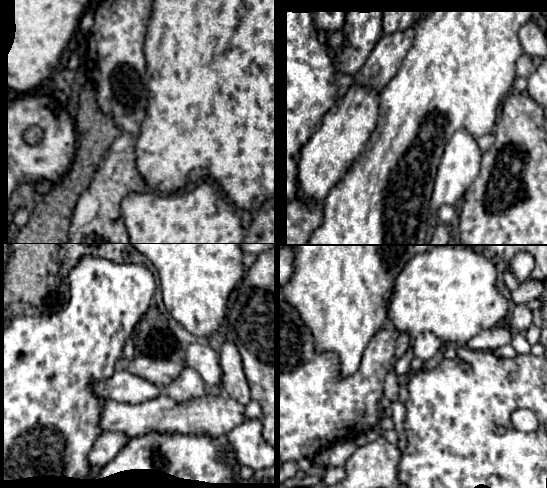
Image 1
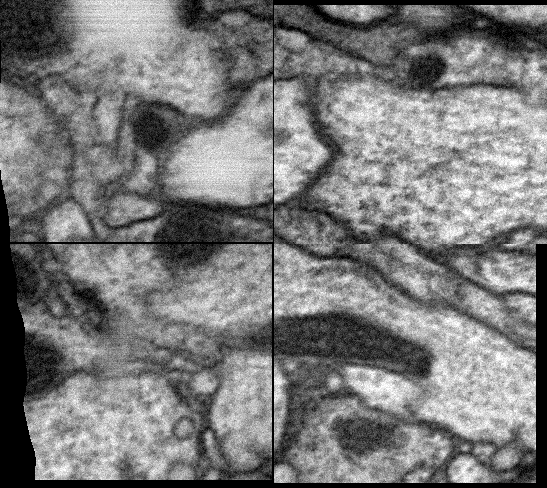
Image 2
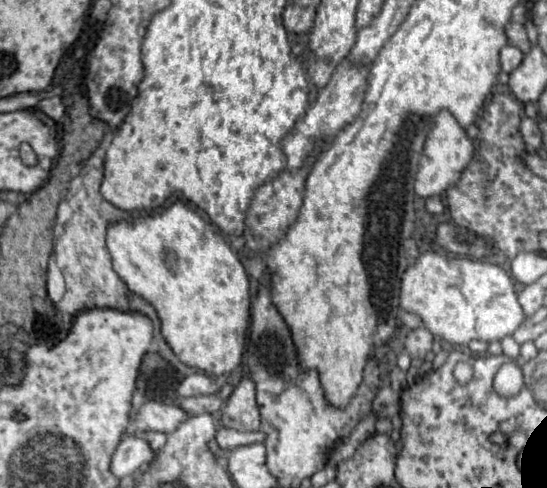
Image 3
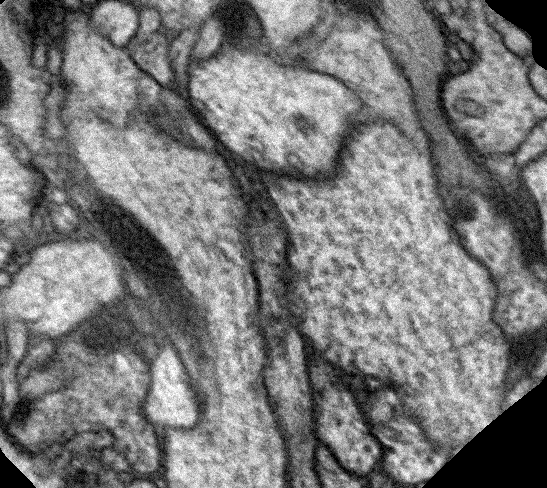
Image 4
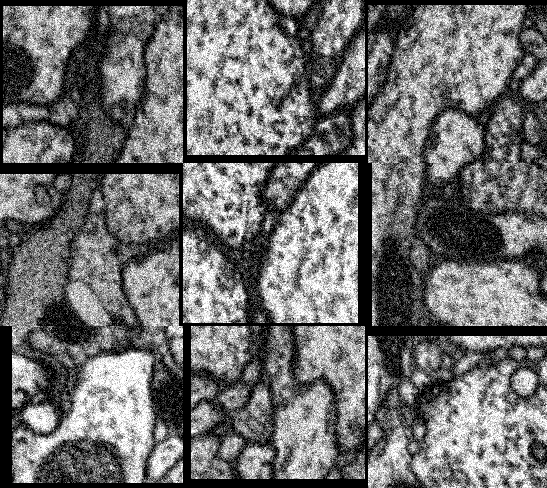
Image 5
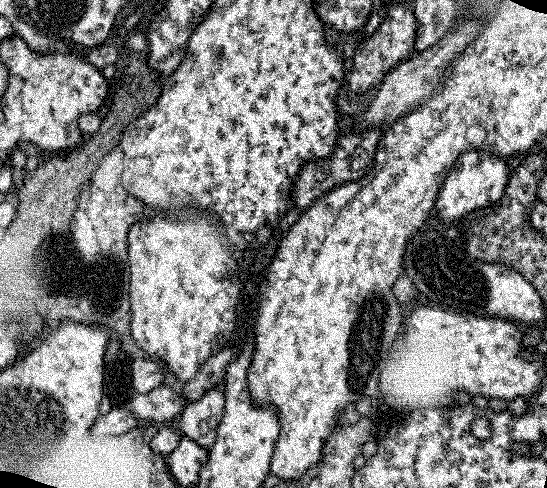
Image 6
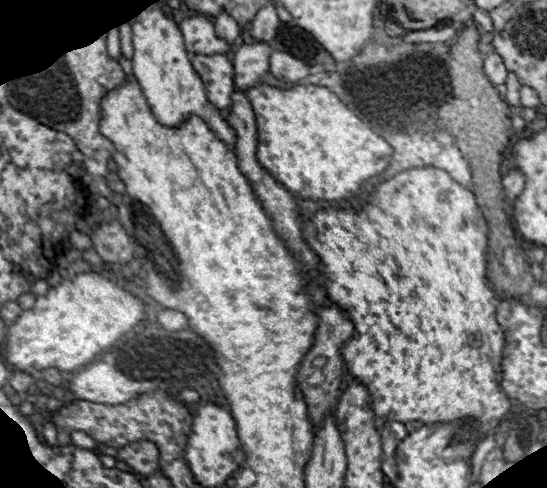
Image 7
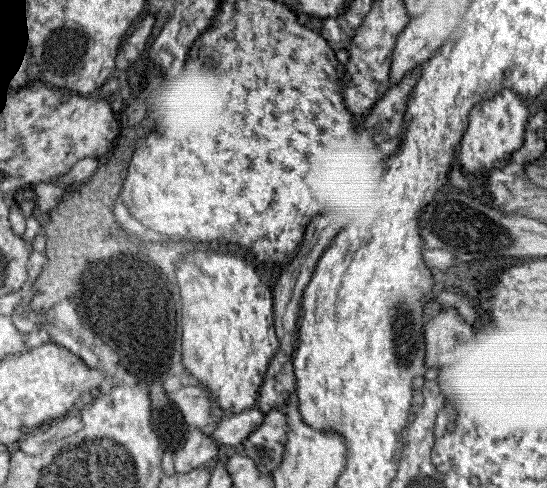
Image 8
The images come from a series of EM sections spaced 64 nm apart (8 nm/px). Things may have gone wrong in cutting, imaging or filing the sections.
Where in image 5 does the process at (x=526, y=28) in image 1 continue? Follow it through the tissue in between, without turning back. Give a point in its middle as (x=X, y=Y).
(x=534, y=42)

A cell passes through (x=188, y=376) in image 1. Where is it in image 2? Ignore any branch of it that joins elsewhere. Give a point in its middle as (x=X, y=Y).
(x=106, y=168)

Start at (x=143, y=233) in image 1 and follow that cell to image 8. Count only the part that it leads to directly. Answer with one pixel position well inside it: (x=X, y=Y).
(x=231, y=329)

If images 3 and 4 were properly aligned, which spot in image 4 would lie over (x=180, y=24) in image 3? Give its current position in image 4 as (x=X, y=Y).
(x=471, y=308)

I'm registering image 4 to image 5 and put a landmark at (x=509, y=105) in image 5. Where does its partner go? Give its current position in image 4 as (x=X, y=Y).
(x=150, y=464)

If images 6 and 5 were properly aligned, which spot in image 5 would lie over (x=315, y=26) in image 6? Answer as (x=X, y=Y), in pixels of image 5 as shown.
(x=264, y=14)

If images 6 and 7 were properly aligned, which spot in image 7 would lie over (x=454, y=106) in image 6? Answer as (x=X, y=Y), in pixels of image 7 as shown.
(x=279, y=480)

